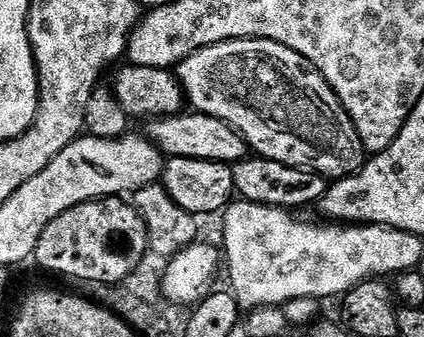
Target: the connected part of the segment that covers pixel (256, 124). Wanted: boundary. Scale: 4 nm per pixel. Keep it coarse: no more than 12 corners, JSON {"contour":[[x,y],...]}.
{"contour":[[271,39],[176,68],[189,106],[333,181],[368,152],[326,79]]}

